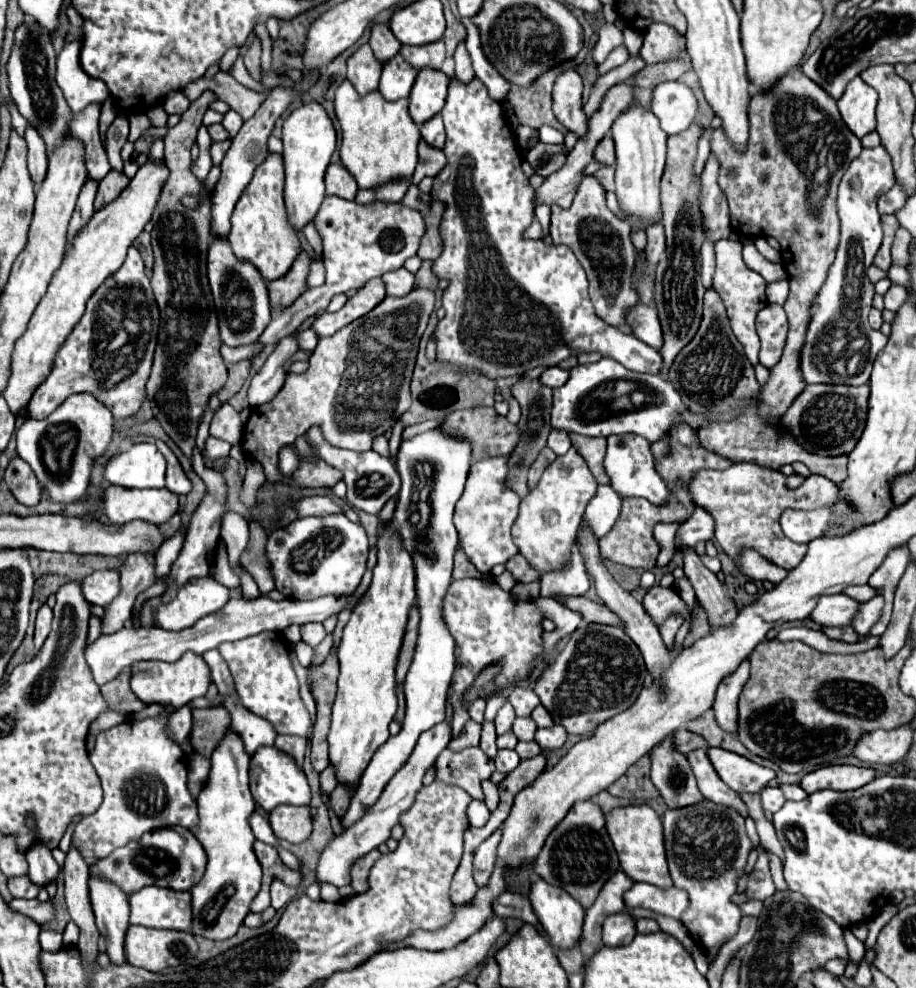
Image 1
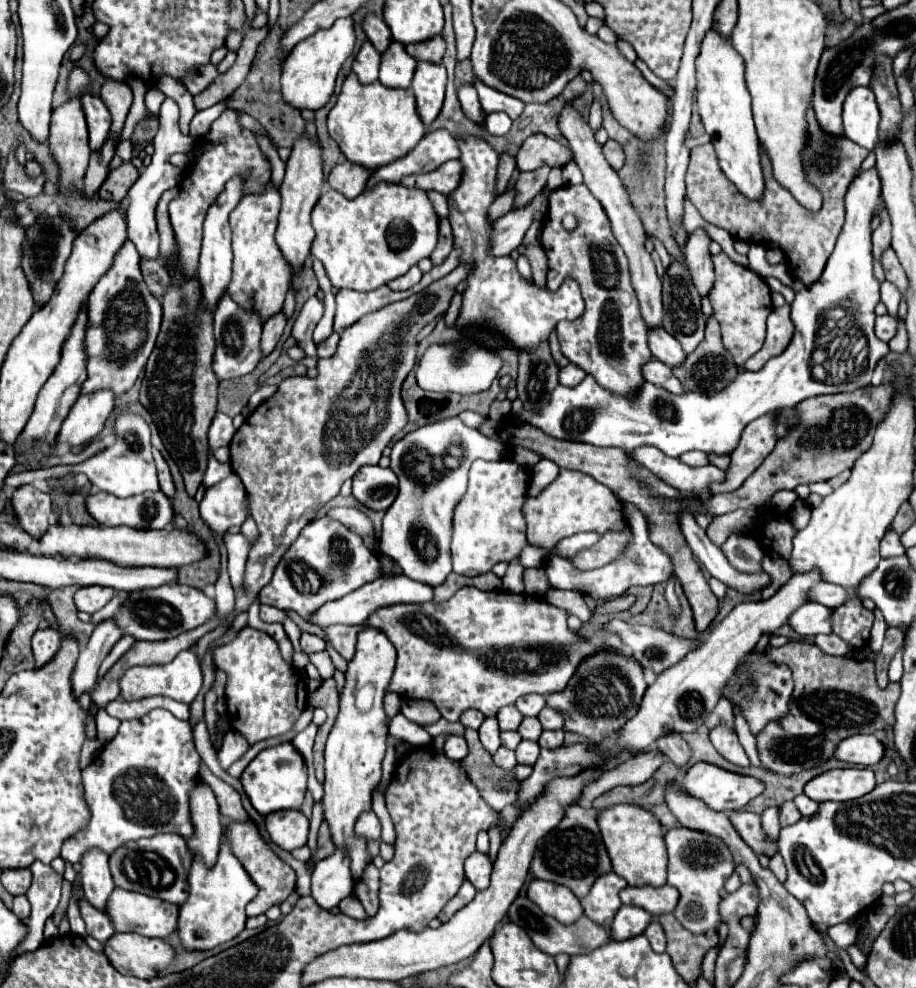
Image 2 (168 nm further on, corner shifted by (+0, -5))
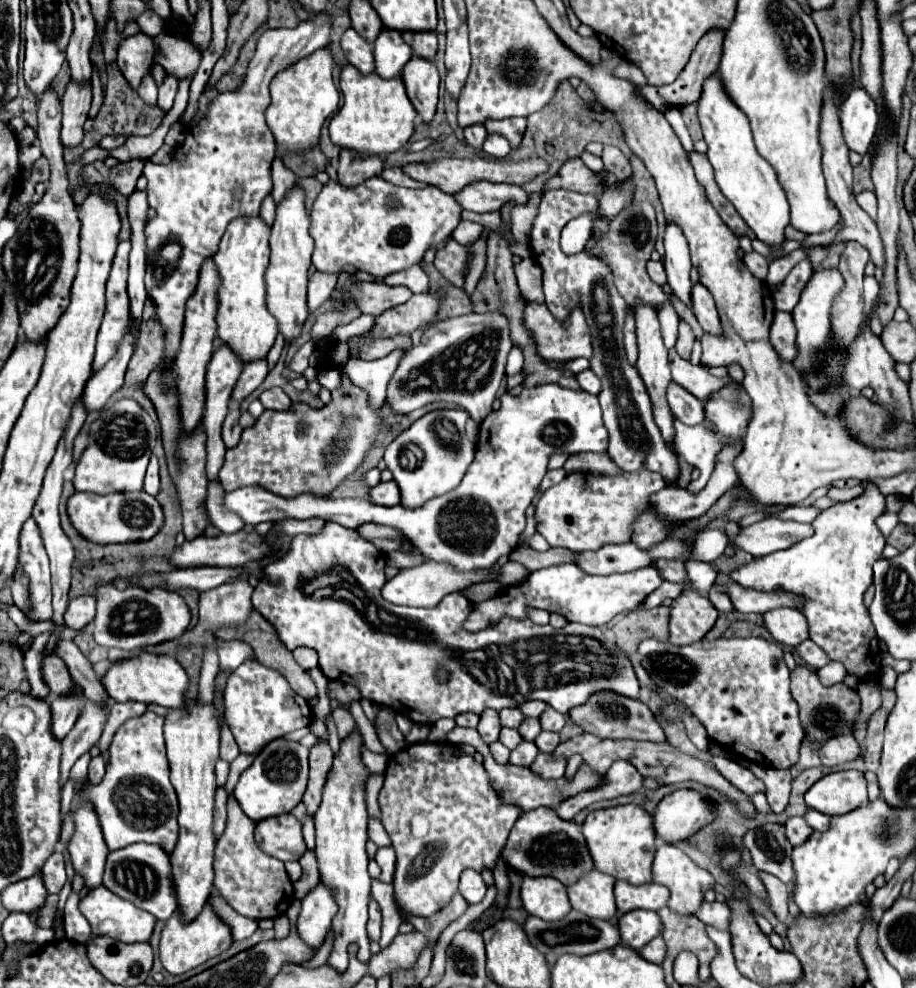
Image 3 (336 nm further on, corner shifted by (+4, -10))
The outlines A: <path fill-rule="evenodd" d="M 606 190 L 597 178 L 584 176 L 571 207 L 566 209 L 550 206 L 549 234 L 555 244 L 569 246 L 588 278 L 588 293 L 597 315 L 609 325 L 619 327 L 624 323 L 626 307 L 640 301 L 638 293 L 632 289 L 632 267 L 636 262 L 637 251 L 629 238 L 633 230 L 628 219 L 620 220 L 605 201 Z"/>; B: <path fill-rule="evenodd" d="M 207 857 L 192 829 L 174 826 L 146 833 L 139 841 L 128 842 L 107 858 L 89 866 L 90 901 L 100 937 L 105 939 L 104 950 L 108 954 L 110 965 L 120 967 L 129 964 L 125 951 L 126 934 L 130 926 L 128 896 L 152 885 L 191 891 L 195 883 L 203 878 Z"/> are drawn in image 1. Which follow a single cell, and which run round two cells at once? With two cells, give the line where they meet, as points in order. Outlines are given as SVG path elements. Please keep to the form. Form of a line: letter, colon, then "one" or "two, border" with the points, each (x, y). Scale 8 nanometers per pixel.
A: one
B: two, border (90, 877), (100, 877), (116, 885), (127, 897)

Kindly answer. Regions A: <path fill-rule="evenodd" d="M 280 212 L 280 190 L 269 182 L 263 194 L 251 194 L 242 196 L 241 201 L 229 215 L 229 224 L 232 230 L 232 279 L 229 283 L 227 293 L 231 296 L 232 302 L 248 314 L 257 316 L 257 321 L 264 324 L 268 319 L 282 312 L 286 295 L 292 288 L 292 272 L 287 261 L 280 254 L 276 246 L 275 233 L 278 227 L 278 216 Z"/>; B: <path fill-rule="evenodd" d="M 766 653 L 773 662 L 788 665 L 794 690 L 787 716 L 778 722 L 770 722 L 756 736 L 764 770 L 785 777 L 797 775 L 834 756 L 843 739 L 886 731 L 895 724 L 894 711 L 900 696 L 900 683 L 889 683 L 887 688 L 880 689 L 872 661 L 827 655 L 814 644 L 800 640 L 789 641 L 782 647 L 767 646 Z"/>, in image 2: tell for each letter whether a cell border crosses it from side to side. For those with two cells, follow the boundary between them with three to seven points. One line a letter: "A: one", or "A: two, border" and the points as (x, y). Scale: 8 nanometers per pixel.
A: one
B: one

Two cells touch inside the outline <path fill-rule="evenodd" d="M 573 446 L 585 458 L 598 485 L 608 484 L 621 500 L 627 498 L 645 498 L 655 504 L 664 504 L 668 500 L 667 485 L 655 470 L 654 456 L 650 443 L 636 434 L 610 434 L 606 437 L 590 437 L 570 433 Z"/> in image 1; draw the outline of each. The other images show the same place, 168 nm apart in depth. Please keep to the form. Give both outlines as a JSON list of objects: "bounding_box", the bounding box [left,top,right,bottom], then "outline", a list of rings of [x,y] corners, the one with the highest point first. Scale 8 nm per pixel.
[{"bounding_box":[570,433,608,485],"outline":[[[570,433],[573,446],[585,458],[593,477],[597,479],[598,485],[608,483],[608,476],[604,473],[603,461],[607,449],[606,437],[590,437]]]},{"bounding_box":[604,434,668,504],"outline":[[[610,434],[606,436],[607,449],[604,456],[604,473],[608,476],[608,486],[621,500],[627,498],[645,498],[655,504],[664,504],[668,500],[667,485],[655,470],[654,456],[650,443],[636,434]]]}]

